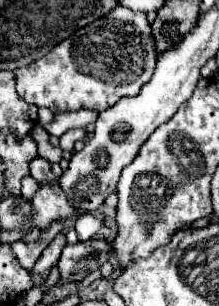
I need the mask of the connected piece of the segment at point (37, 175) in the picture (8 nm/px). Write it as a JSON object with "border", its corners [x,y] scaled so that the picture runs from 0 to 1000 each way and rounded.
{"border":[[[164,510],[155,529],[137,529],[137,569],[146,569],[146,582],[164,595],[228,595],[228,588],[256,582],[237,569],[237,556],[228,556],[228,529],[201,523],[201,516],[183,516],[183,510]]]}

